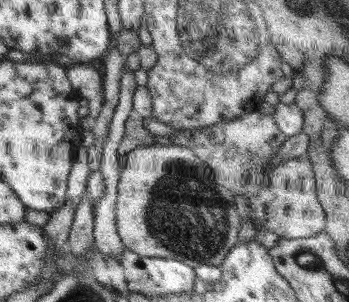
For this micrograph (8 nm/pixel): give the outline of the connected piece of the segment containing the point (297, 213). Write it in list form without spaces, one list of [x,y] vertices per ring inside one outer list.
[[[252,112],[238,119],[230,120],[226,123],[217,123],[216,125],[197,127],[194,129],[177,130],[176,134],[170,136],[172,144],[191,149],[200,161],[213,170],[214,181],[222,187],[232,191],[232,195],[244,194],[248,201],[248,216],[257,231],[272,231],[279,235],[280,239],[301,239],[308,238],[324,231],[325,229],[325,211],[317,198],[317,187],[315,184],[315,175],[311,162],[304,157],[290,158],[286,161],[274,165],[268,175],[267,167],[269,162],[282,144],[287,140],[276,125],[274,118],[268,114]]]

